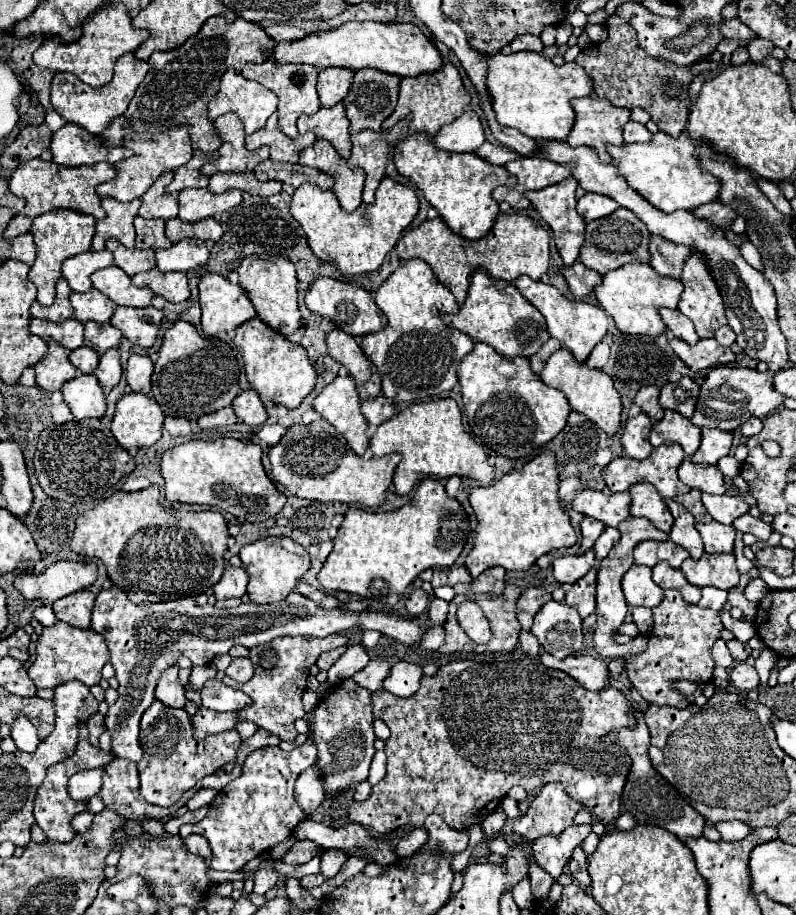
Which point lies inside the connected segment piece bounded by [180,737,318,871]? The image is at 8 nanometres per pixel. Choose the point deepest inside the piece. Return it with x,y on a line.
256,811

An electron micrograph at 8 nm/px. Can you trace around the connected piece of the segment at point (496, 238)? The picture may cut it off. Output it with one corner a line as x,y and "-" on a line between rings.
500,213
488,235
478,241
470,241
456,235
442,221
442,217
426,219
422,225
406,233
396,243
396,251
398,257
406,261
414,257
424,259
438,277
438,281
454,293
458,303
462,303
466,299
470,275
474,273
474,269
484,269
494,279
504,279
510,283
520,275
528,275
530,279
542,279
550,259
548,243
550,243
550,235
538,221
520,213

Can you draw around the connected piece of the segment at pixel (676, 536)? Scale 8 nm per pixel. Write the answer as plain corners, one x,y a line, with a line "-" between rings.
666,499
666,505
674,515
674,527
670,531
670,539
674,543
682,545
684,549
688,549
692,559
702,557
704,555
704,545
700,541
700,535
694,529
694,517
682,505
678,505
672,499

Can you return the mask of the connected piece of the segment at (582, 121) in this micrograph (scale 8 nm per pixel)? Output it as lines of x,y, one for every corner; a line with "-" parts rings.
582,97
572,101
576,123
568,135
568,145
590,145
598,151
602,163
614,159
606,153
606,145
624,145
624,125
630,121
630,111
610,105
600,97

